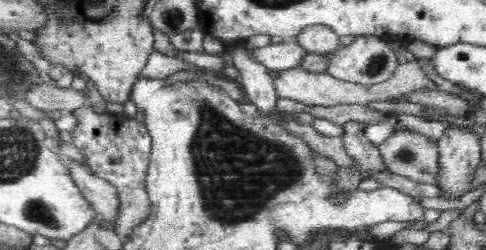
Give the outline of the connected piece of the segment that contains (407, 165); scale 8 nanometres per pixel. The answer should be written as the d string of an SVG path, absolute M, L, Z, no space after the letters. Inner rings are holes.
M400 125L395 129L392 141L377 148L392 173L416 182L434 184L439 164L436 141Z

